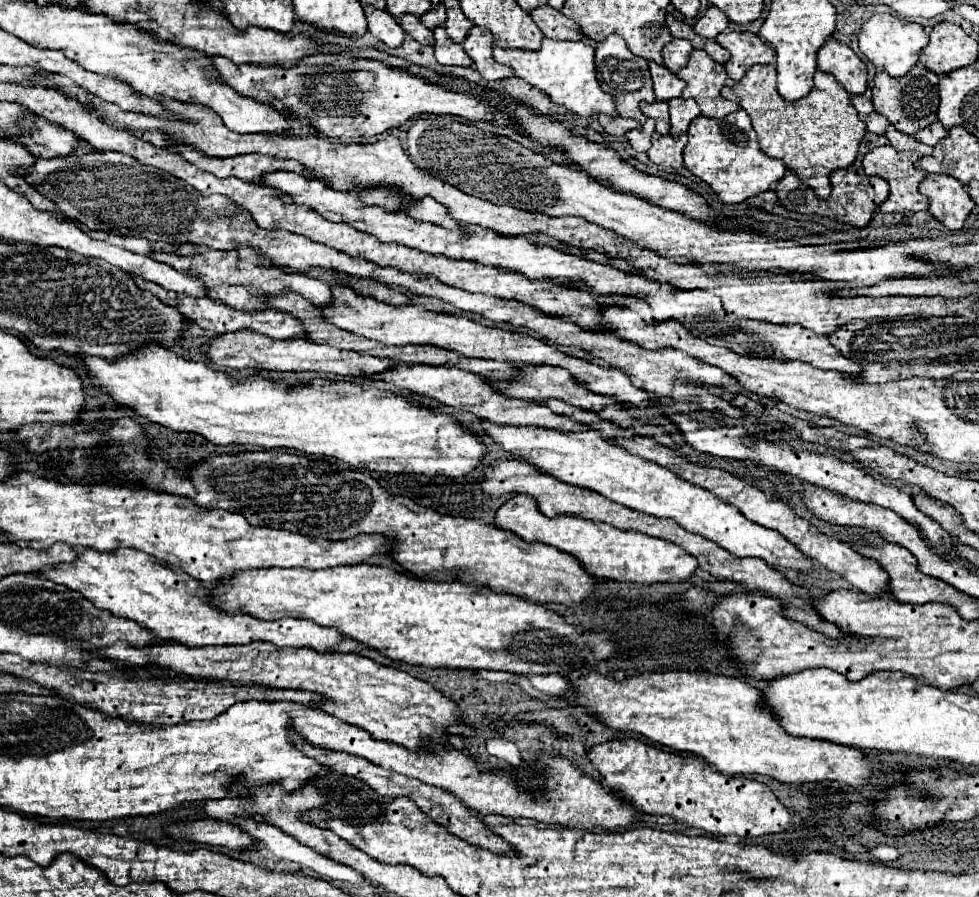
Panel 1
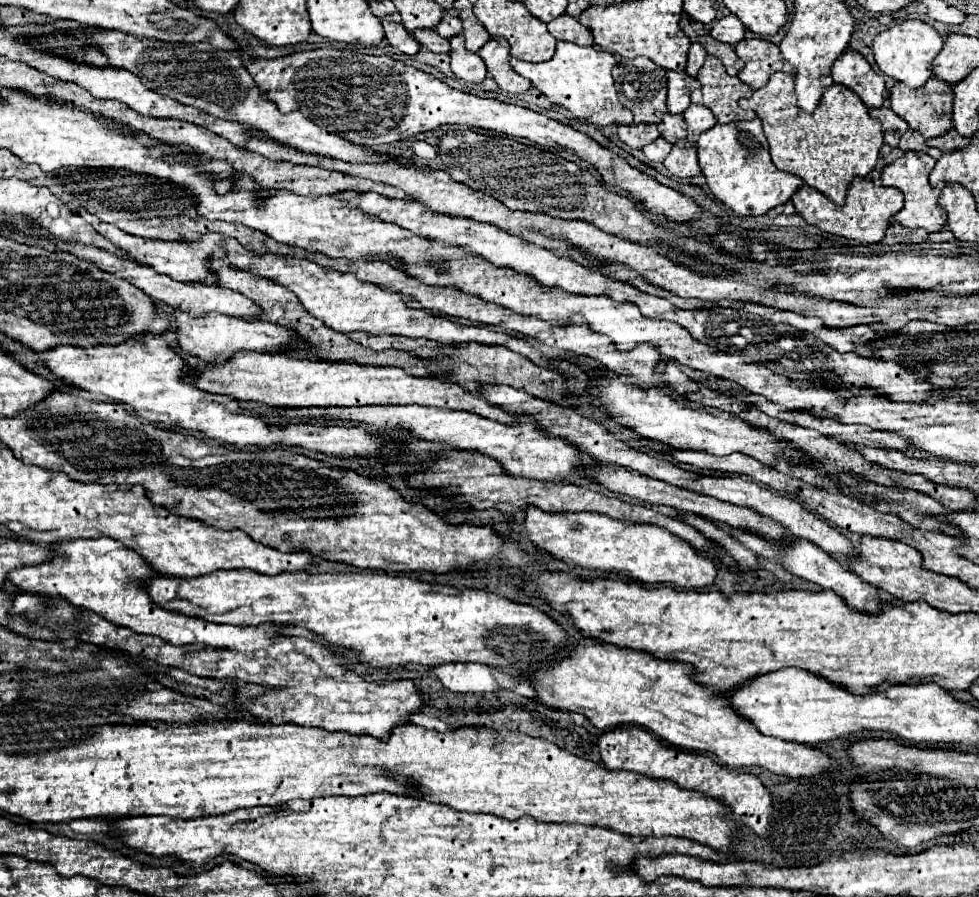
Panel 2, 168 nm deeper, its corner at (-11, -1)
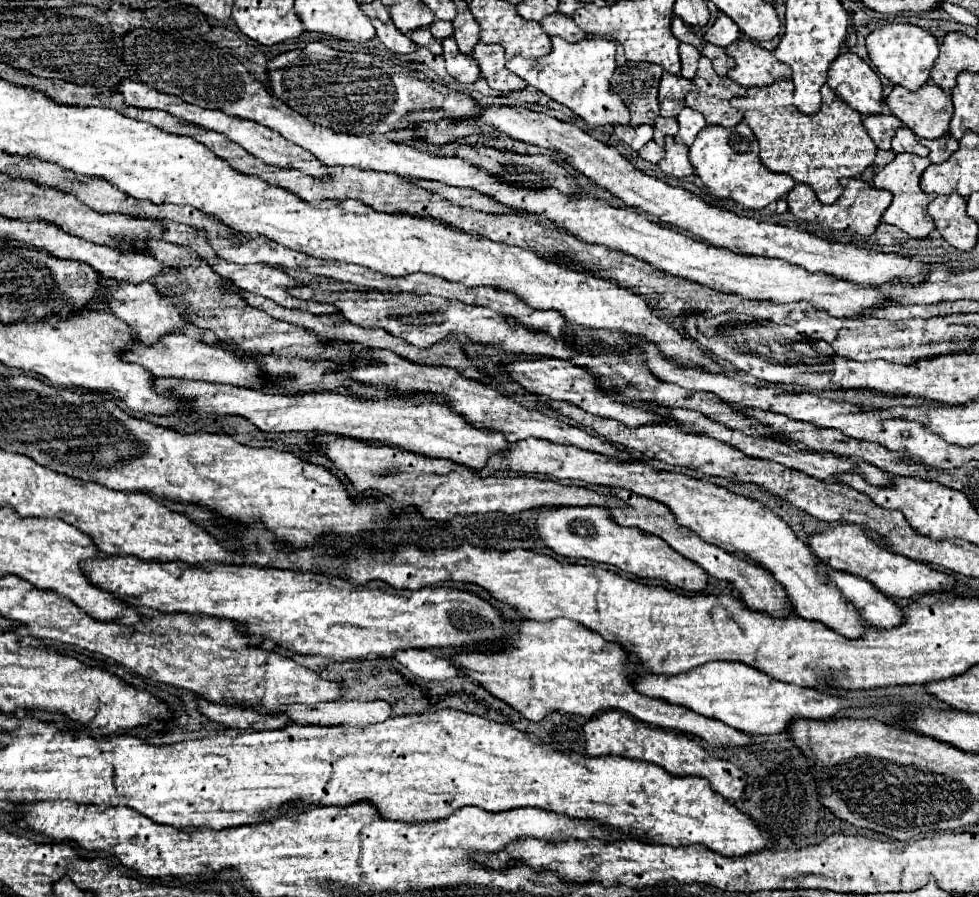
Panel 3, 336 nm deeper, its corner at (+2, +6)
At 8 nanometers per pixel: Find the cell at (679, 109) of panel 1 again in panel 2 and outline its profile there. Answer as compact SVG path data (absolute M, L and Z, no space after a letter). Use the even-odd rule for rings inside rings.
M691 105L691 107L683 113L683 117L685 117L687 127L689 127L689 135L687 135L687 143L689 143L689 145L697 143L699 135L701 135L703 131L715 127L715 123L717 123L715 117L713 117L713 113L711 113L707 107L703 107L703 105Z

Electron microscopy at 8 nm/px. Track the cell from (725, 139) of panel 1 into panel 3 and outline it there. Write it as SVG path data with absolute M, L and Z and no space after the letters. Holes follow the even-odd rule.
M742 120L734 128L724 126L704 126L694 144L690 146L690 162L704 182L704 186L716 196L716 198L730 198L744 208L760 210L766 208L770 202L780 200L784 194L788 194L796 182L790 174L778 174L770 172L758 156L758 140L752 134L750 126Z

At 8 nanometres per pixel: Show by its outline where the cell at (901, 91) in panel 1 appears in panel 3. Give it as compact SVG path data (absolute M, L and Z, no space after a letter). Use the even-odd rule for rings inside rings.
M926 82L916 92L910 92L904 86L892 86L892 92L884 98L884 102L888 104L890 112L920 138L940 138L942 134L948 132L948 124L950 124L952 110L954 110L952 100L942 88L938 88L932 82Z

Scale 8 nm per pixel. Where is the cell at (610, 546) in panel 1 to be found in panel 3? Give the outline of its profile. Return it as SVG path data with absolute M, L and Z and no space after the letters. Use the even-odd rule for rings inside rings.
M598 506L542 508L536 518L536 532L542 544L560 556L612 564L638 578L658 578L686 592L702 592L706 588L708 574L704 568L672 550L662 538L638 528L626 528L616 524L606 508Z

